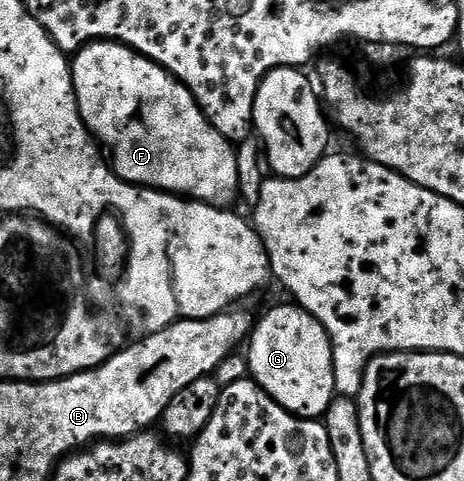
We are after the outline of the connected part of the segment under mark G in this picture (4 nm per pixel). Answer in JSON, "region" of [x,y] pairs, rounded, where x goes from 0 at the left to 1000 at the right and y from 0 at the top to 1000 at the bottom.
{"region":[[[616,626],[610,638],[591,638],[567,663],[558,661],[539,690],[539,771],[550,796],[575,813],[614,854],[627,854],[644,871],[692,873],[724,827],[720,809],[720,736],[707,692],[681,659],[672,659],[631,628]]]}

